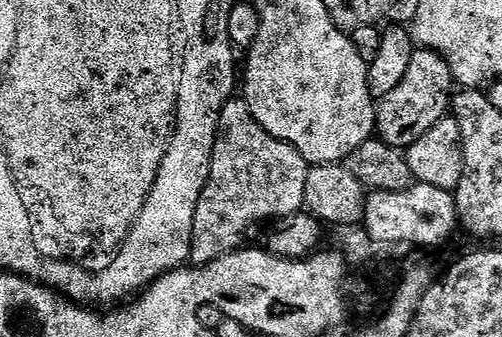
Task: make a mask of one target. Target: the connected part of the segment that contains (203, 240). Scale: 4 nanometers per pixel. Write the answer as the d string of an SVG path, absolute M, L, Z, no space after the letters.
M244 98L229 99L219 118L209 177L201 191L199 206L195 206L189 260L197 266L205 266L201 264L209 264L212 260L213 263L220 261L221 257L238 251L246 243L245 235L256 224L261 224L264 220L276 221L278 218L298 215L305 208L305 182L309 169L310 165L299 154L299 150L267 134L267 130L255 122Z

